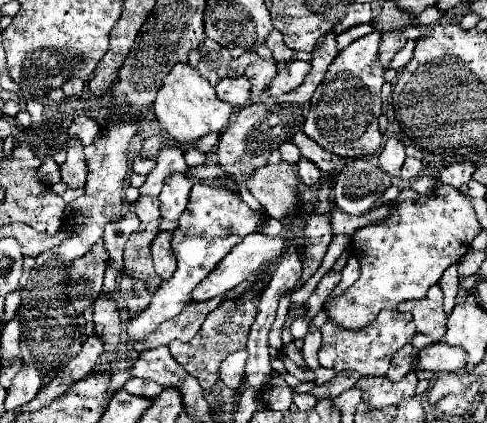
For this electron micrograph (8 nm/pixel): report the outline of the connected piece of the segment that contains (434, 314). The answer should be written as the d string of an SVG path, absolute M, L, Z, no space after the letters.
M432 286L426 298L416 302L402 302L398 306L400 312L410 312L414 316L416 328L430 336L432 340L442 340L446 334L446 314L442 308L442 290L440 286Z

